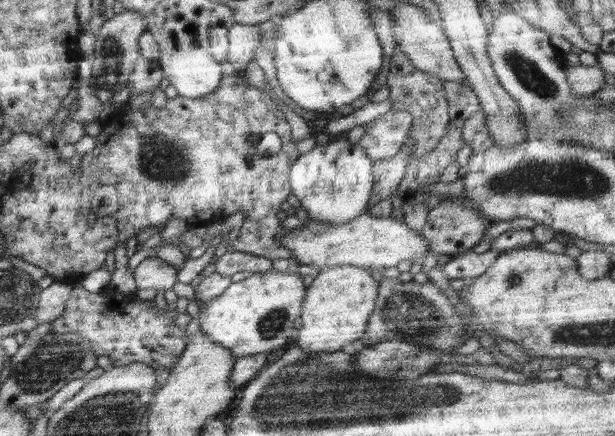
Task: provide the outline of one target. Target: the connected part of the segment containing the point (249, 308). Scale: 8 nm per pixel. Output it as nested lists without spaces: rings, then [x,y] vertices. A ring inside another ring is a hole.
[[[278,271],[236,277],[234,282],[214,300],[200,306],[200,331],[216,345],[226,347],[234,357],[258,353],[269,354],[294,339],[302,312],[306,285],[300,273]]]

